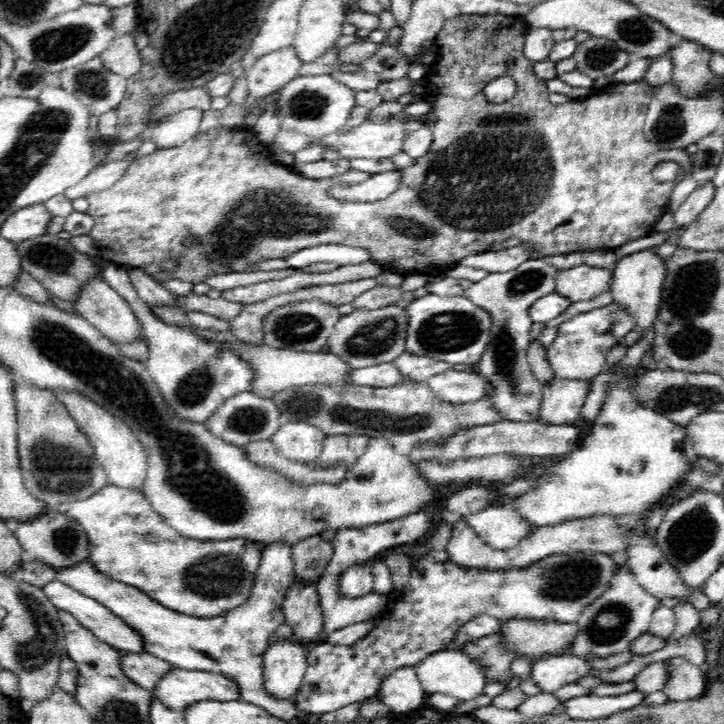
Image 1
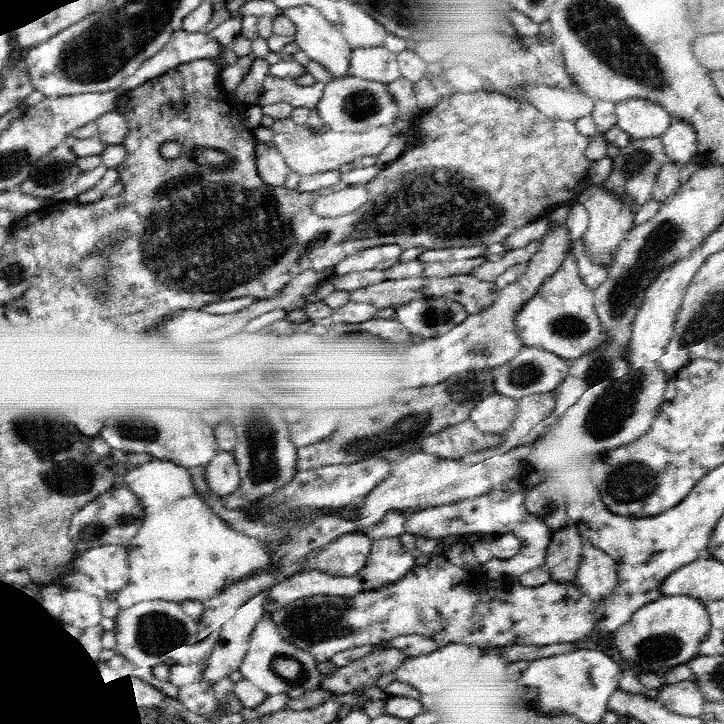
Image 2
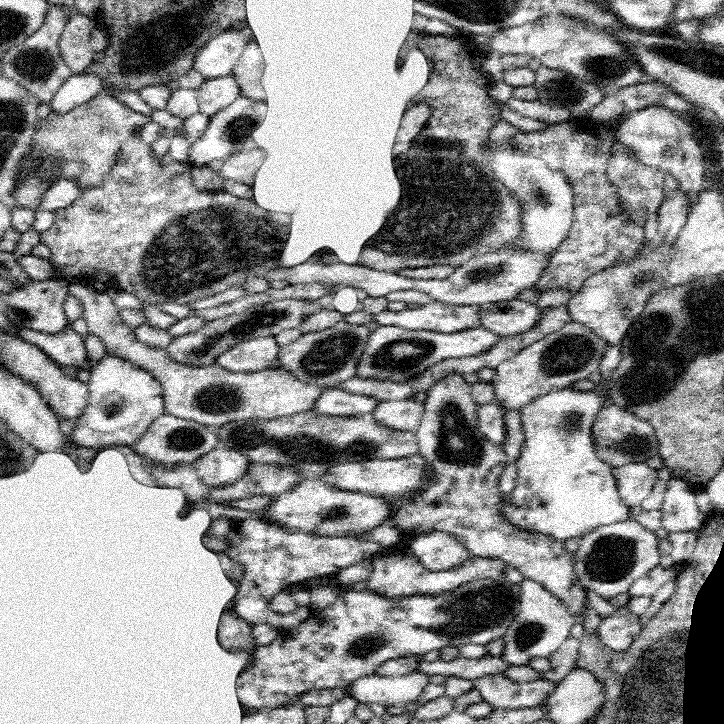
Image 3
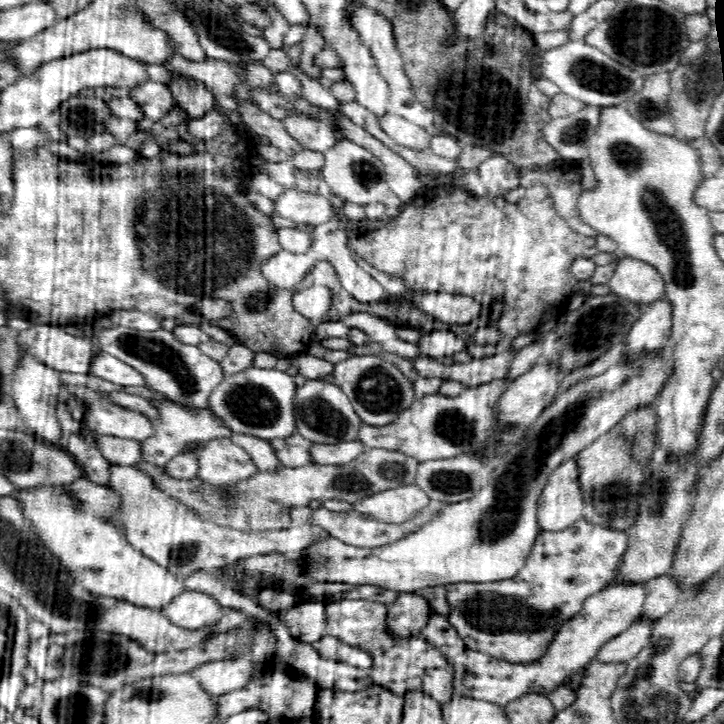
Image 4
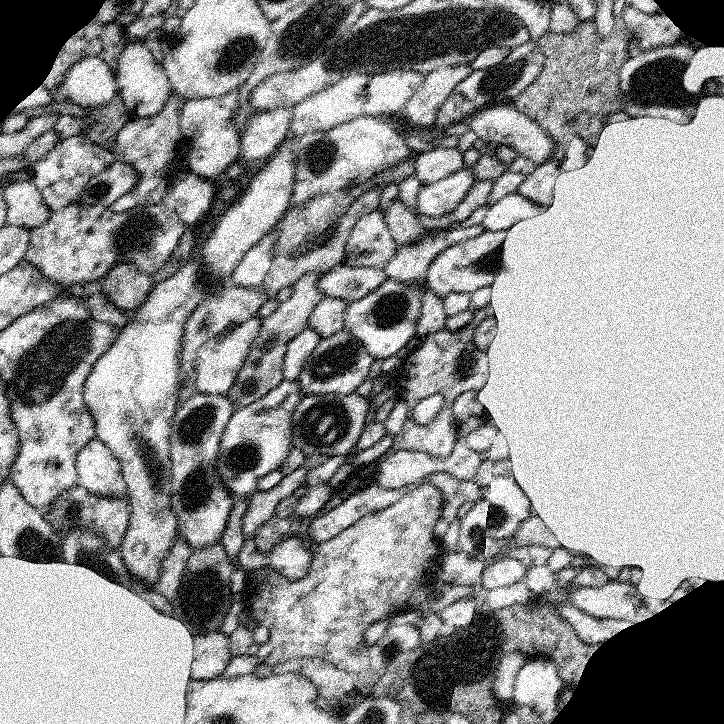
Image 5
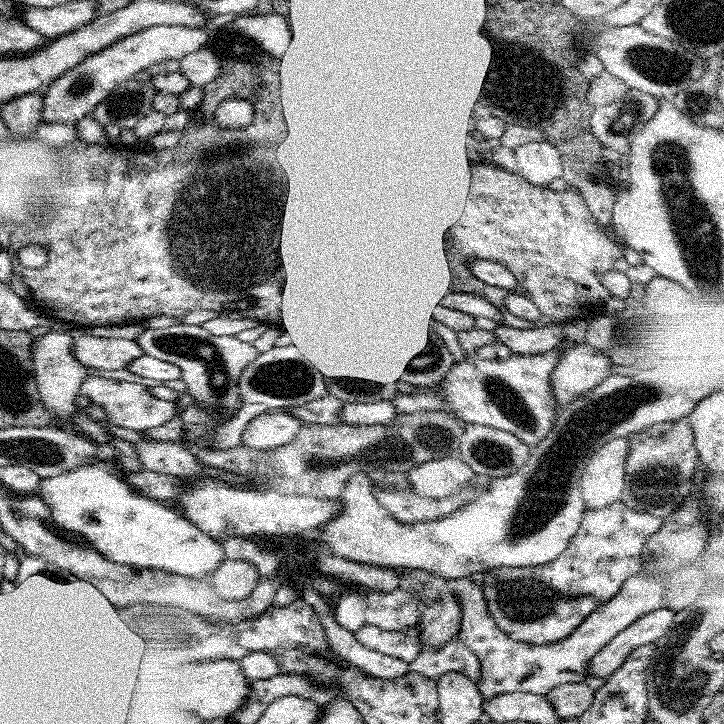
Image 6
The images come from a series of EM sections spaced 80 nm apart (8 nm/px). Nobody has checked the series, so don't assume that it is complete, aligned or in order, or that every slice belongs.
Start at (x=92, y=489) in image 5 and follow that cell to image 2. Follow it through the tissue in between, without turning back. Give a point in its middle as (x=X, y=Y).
(x=652, y=327)

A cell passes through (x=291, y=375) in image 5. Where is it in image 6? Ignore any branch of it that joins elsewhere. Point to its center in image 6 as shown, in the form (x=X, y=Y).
(x=374, y=413)

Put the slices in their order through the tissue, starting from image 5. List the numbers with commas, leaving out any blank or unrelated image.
5, 4, 6, 1, 2, 3

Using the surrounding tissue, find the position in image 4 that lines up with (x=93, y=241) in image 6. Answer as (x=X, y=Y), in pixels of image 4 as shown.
(x=56, y=236)

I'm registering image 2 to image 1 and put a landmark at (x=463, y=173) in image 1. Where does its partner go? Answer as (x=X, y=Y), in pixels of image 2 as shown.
(x=237, y=222)

